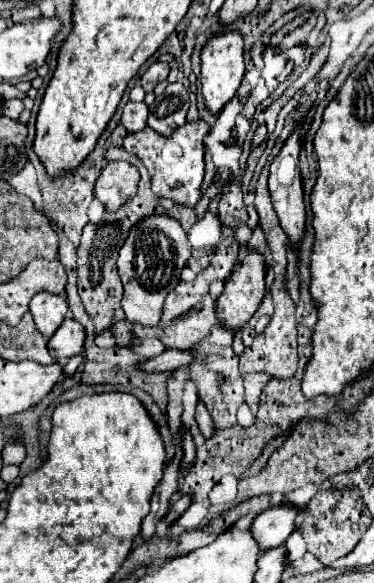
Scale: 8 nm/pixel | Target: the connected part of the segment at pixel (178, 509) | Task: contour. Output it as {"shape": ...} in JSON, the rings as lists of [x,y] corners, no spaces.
{"shape":[[[182,495],[176,503],[170,505],[170,511],[168,511],[168,515],[164,517],[164,521],[166,521],[168,525],[172,525],[172,523],[190,507],[190,503],[192,503],[192,495]]]}

